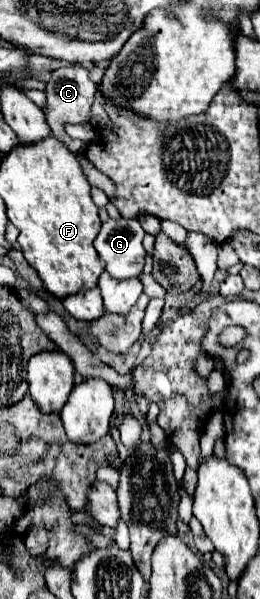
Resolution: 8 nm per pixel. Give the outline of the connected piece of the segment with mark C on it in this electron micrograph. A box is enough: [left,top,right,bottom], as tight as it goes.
[44,66,98,154]

